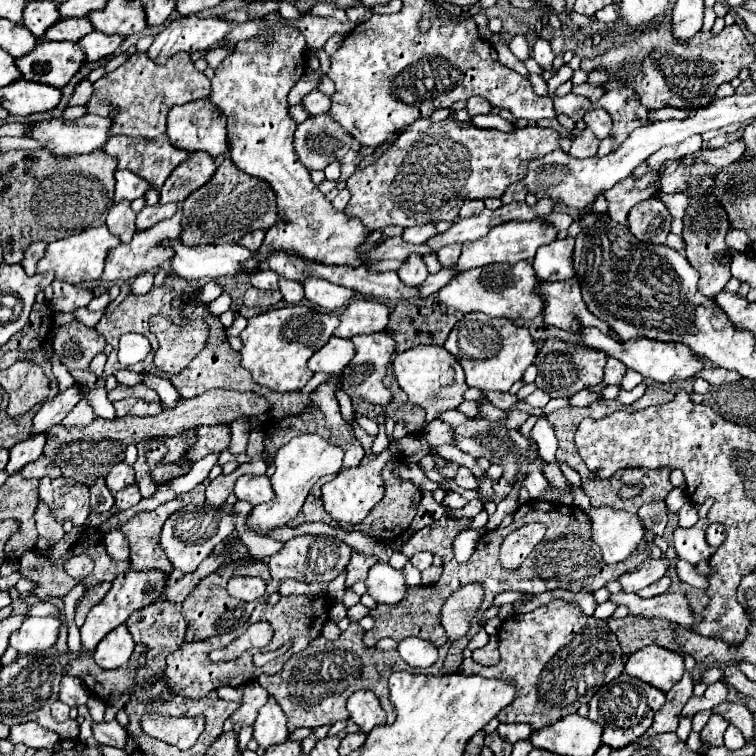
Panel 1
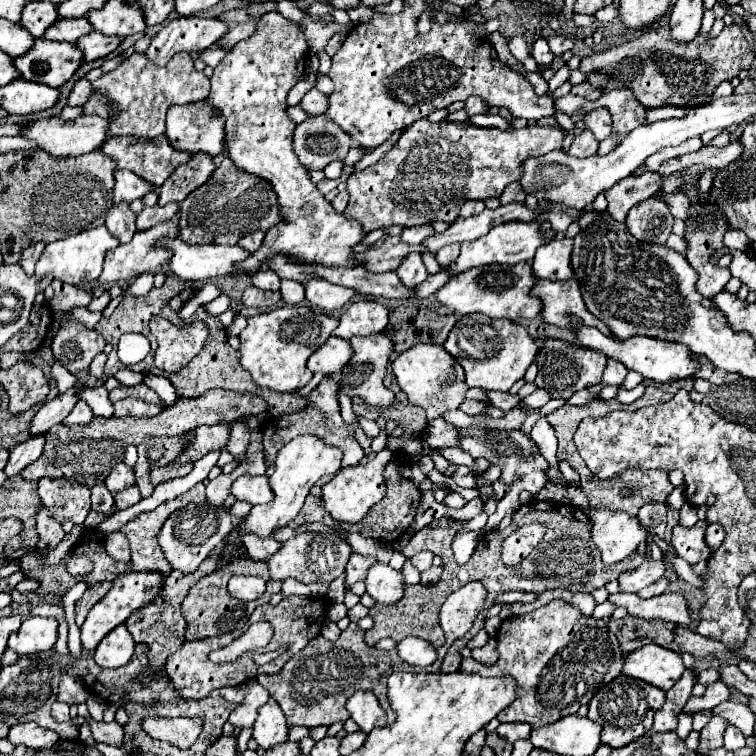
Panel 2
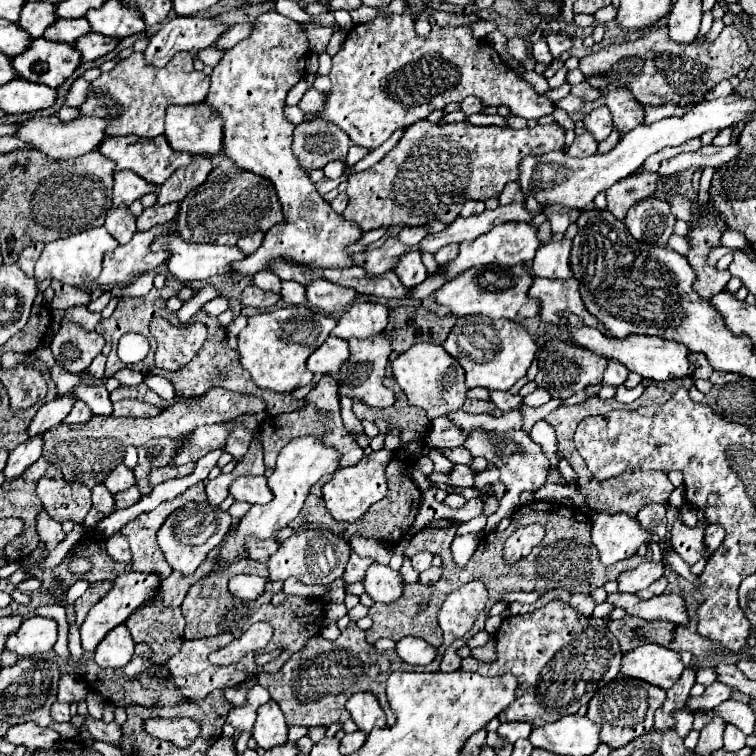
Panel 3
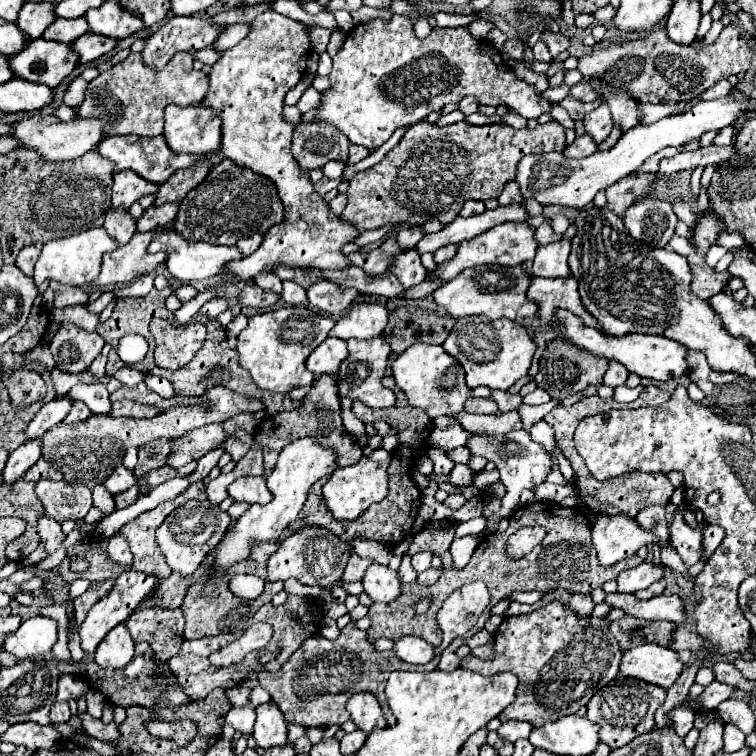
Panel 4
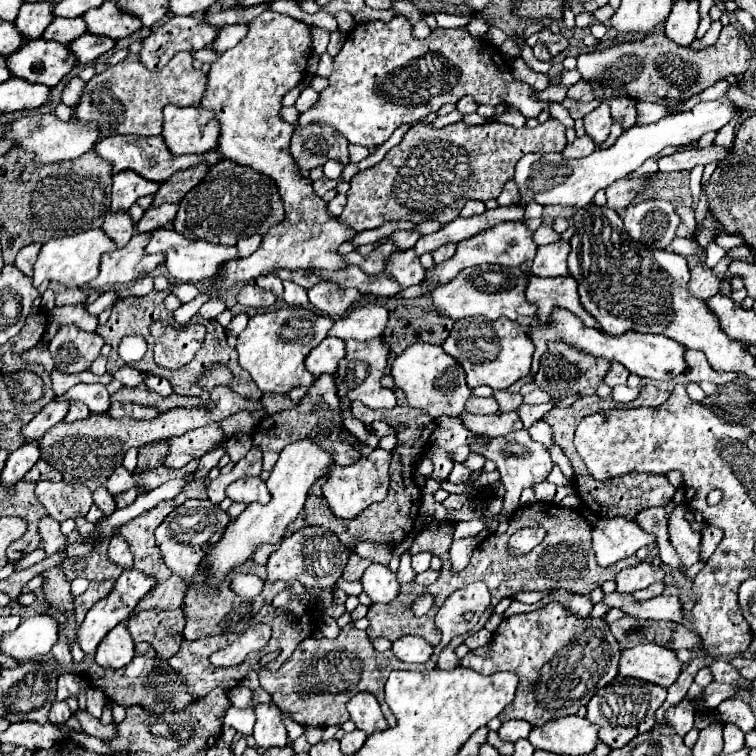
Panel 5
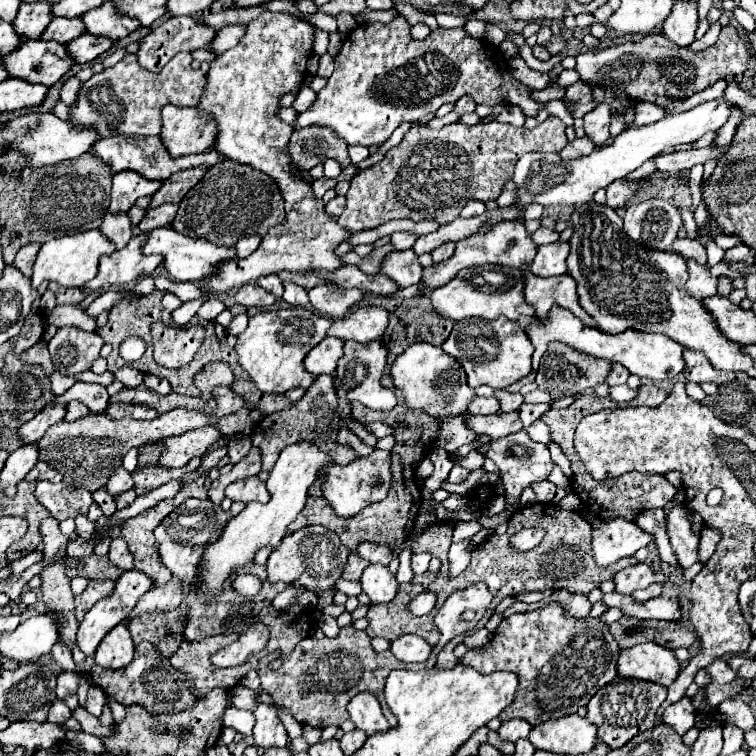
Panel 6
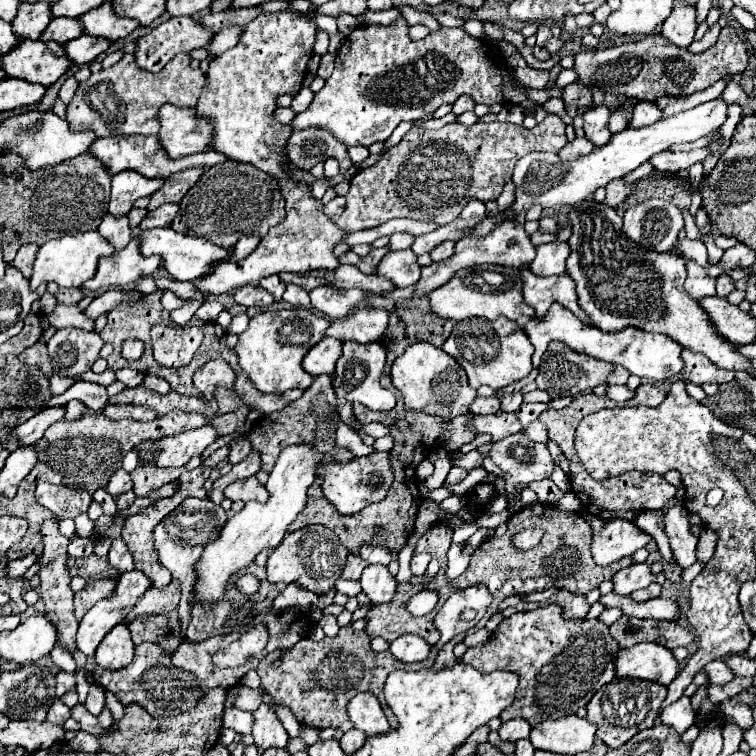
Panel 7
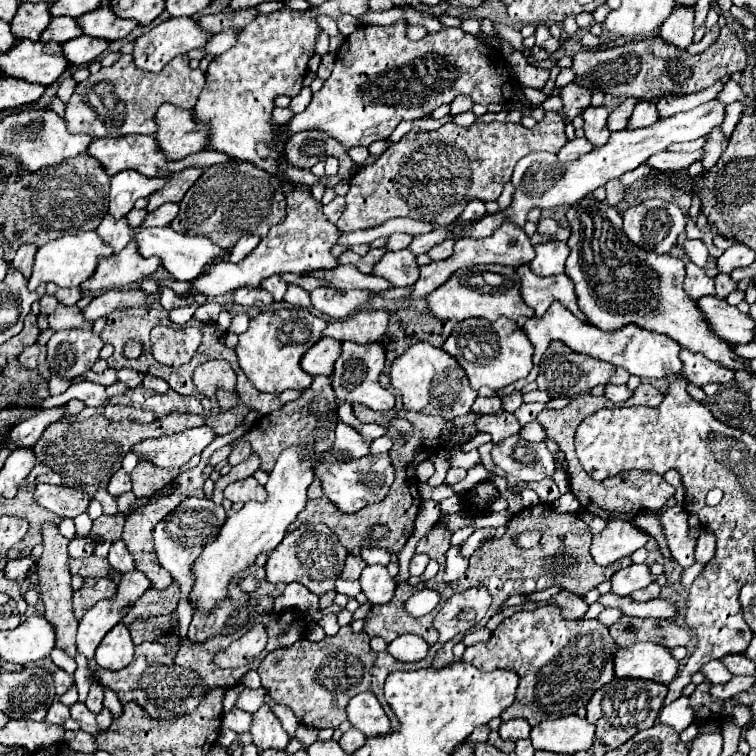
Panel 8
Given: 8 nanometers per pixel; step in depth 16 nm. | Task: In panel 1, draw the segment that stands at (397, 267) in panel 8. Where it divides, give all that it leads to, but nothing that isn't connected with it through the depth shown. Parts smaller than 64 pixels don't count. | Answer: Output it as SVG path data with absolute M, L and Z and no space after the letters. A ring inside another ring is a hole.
M410 254L404 264L398 268L398 278L406 284L406 286L418 286L426 280L428 272L426 272L426 264L422 262L420 254Z

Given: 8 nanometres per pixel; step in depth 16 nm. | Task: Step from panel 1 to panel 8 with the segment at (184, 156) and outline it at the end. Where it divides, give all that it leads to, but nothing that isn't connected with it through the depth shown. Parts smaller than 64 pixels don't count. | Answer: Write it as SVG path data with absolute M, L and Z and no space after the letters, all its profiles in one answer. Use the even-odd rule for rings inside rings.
M128 134L128 136L120 136L120 138L98 138L94 140L88 150L86 150L92 158L96 158L104 172L108 172L108 176L114 176L122 170L136 170L144 176L156 176L158 170L162 174L172 174L172 172L180 172L180 170L186 170L190 166L198 166L198 168L210 168L214 164L224 164L224 162L234 162L230 156L224 156L222 152L216 152L216 150L202 150L198 154L190 154L182 160L176 160L176 162L168 162L164 158L164 154L158 150L158 144L154 140L154 136L142 136L142 134Z

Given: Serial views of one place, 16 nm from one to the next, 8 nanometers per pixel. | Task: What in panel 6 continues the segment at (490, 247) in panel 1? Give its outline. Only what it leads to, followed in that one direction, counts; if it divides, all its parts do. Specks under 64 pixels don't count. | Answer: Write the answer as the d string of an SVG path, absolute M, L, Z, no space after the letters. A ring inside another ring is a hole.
M504 222L504 224L496 224L488 234L484 236L468 236L468 240L460 240L460 244L456 244L456 252L452 258L440 262L440 264L432 264L428 268L424 268L424 278L420 280L420 294L430 294L434 288L444 286L446 282L452 280L452 276L456 276L456 272L470 268L470 266L480 266L480 264L498 264L498 266L510 266L510 268L522 268L528 266L536 256L536 246L530 240L530 234L526 232L524 224L520 222Z

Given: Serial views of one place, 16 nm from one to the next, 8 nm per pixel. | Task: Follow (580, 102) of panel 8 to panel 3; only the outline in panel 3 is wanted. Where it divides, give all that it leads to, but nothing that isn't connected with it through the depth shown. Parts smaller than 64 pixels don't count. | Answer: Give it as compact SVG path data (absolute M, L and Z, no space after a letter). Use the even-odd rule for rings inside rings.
M586 80L580 82L580 84L576 84L576 86L572 86L570 94L572 94L572 96L578 96L578 98L582 98L582 100L586 100L586 102L592 102L592 100L600 98L600 94L598 94Z

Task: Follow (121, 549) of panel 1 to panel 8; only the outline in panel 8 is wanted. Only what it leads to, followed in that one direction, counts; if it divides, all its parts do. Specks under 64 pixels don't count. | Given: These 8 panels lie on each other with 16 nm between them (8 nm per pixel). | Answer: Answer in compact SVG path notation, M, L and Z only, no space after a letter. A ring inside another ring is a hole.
M116 540L112 546L110 546L110 552L108 552L108 562L114 570L122 572L122 574L128 574L128 572L134 572L134 560L130 556L130 552L126 550L124 542L122 540Z

